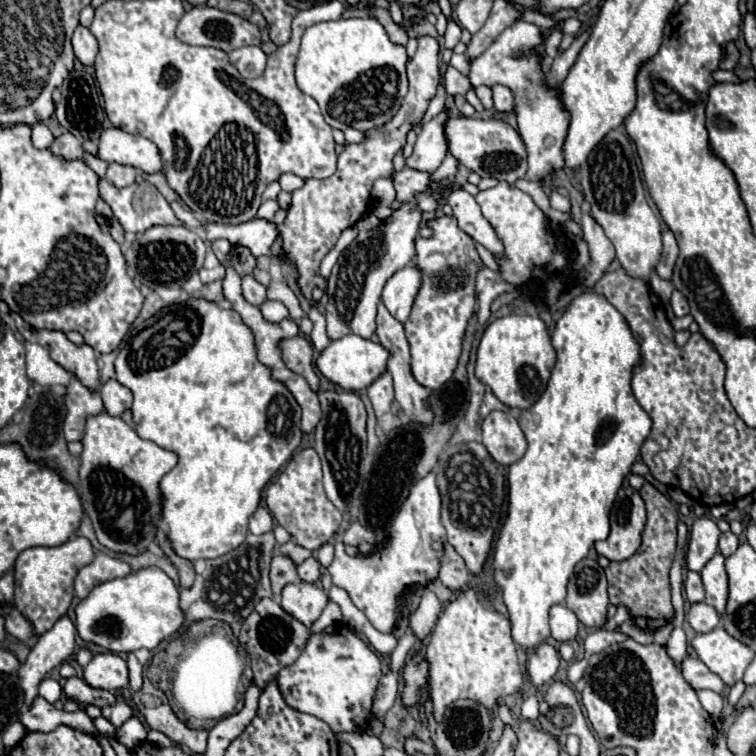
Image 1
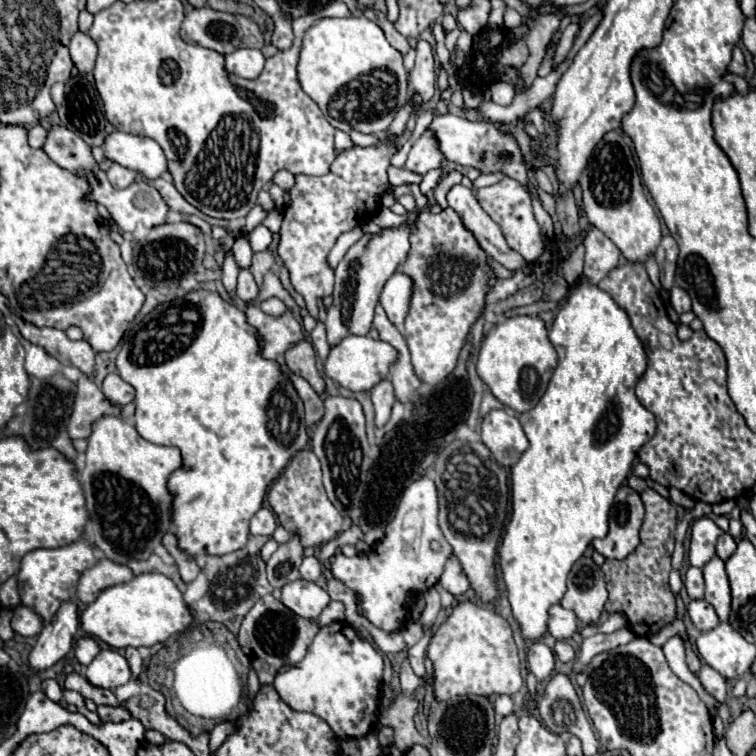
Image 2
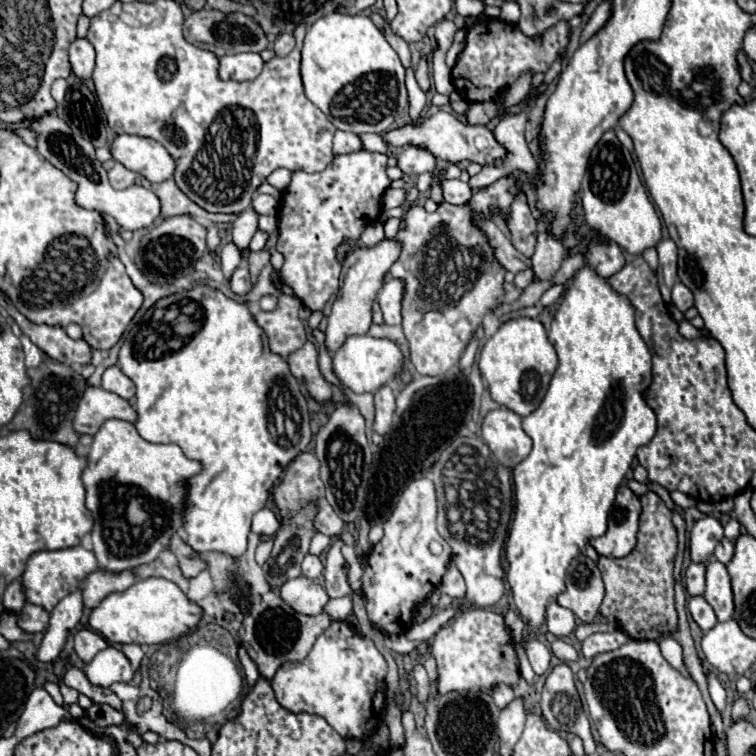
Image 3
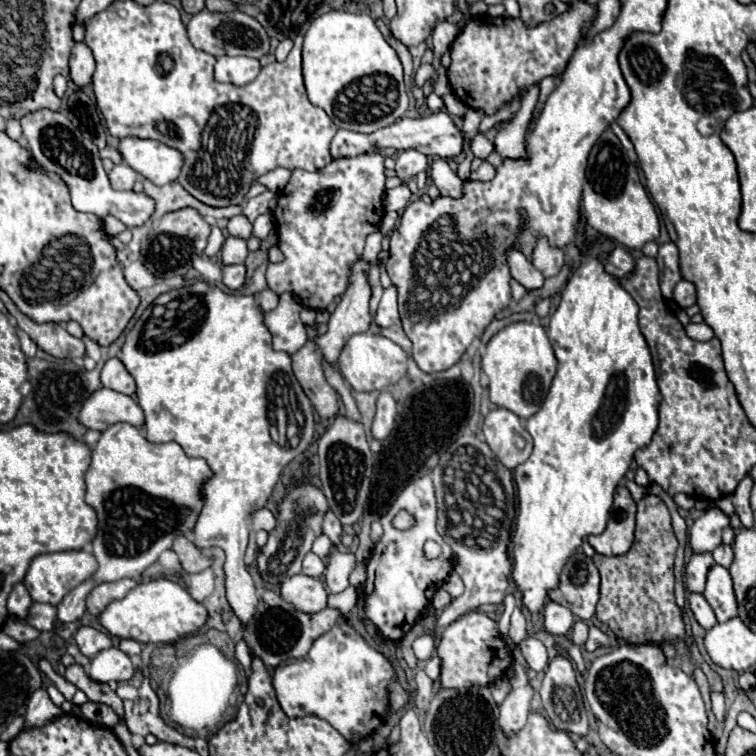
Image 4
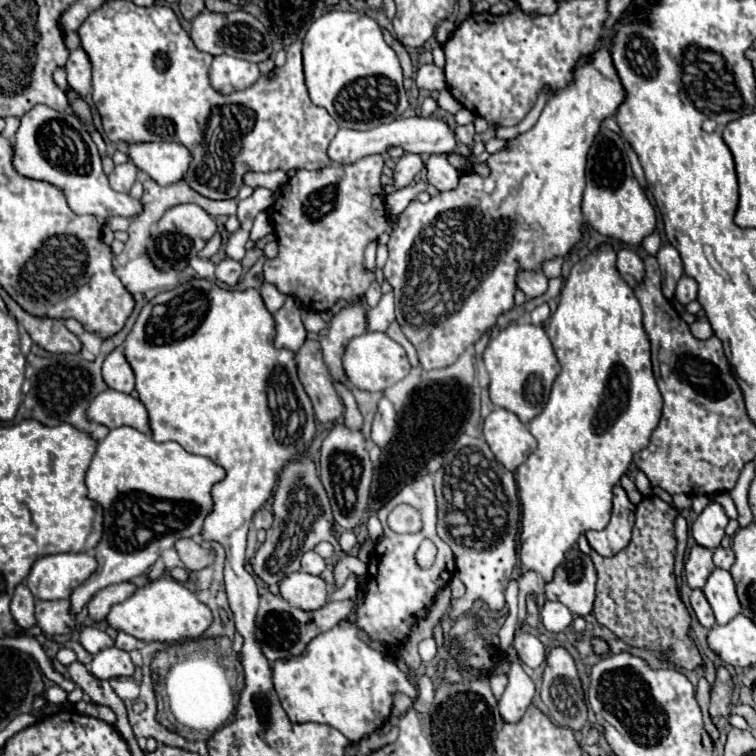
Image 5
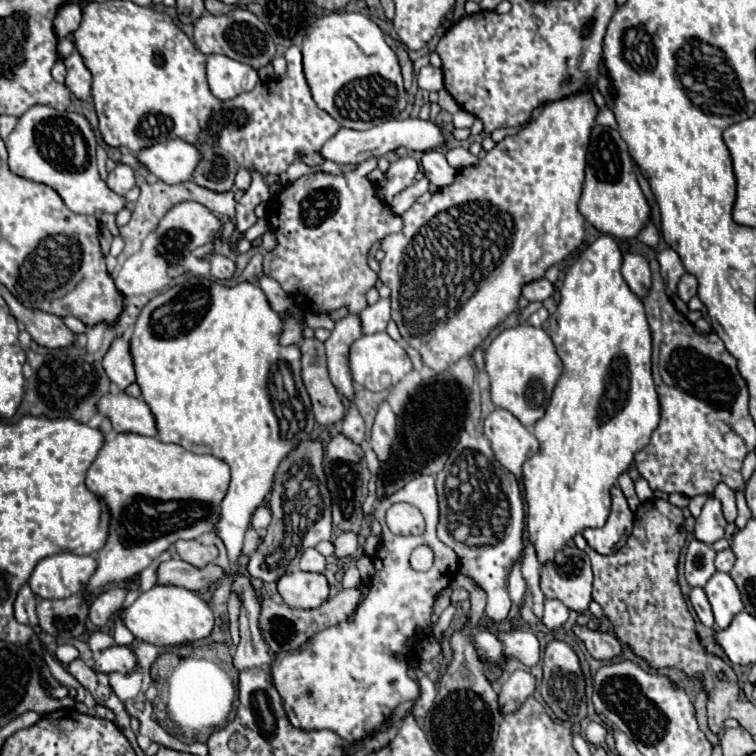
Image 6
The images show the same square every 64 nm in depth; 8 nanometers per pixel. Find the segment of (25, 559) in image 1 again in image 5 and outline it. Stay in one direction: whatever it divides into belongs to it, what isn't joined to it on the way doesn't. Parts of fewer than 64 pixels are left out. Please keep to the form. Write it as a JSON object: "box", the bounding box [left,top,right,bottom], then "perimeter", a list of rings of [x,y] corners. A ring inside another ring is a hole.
{"box":[26,554,98,600],"perimeter":[[[50,554],[34,562],[26,586],[36,600],[60,600],[68,598],[74,588],[78,588],[94,570],[98,562],[92,554]]]}

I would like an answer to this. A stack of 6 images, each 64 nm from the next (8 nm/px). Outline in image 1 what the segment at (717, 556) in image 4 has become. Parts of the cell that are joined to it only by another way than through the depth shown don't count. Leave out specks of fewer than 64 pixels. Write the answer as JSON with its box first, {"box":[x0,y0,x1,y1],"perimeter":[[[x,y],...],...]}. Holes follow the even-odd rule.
{"box":[718,532,740,556],"perimeter":[[[724,532],[724,534],[720,536],[718,548],[720,548],[720,552],[722,552],[724,556],[730,556],[730,554],[736,552],[738,544],[740,544],[740,542],[738,542],[738,536],[736,536],[734,532]]]}

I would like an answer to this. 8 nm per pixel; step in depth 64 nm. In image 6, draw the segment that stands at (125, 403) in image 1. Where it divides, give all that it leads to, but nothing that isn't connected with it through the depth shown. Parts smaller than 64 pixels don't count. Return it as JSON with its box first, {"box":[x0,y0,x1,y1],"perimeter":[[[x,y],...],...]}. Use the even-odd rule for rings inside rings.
{"box":[102,338,134,390],"perimeter":[[[116,338],[102,360],[102,366],[112,384],[120,390],[126,390],[134,382],[134,366],[132,356],[128,352],[128,342],[124,338]]]}

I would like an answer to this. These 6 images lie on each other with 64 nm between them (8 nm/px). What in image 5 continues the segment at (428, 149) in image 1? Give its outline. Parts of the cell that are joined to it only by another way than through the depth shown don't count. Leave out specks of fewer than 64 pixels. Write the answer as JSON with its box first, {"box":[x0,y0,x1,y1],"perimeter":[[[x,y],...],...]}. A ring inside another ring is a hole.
{"box":[384,152,424,192],"perimeter":[[[406,152],[396,162],[396,168],[394,168],[394,184],[392,186],[384,186],[384,192],[392,192],[396,188],[404,188],[404,186],[412,184],[414,178],[422,172],[422,168],[424,168],[424,162],[422,162],[420,154]]]}

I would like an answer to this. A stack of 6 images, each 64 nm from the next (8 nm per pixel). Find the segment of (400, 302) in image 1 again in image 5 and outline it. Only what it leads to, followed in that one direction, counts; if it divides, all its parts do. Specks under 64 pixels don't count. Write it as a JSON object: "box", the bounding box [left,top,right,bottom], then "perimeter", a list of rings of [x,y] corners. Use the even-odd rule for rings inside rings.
{"box":[366,292,396,332],"perimeter":[[[392,292],[384,294],[380,298],[378,306],[368,310],[366,316],[368,316],[368,330],[384,332],[396,320],[396,316],[394,316],[394,294]]]}

